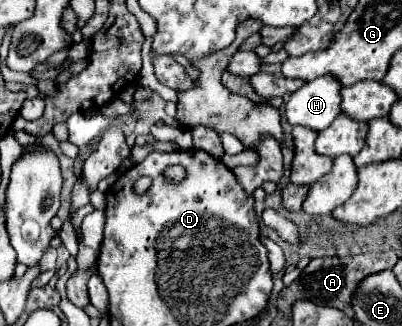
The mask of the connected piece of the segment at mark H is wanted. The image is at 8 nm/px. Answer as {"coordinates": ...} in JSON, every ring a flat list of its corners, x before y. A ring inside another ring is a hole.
{"coordinates":[[315,79,291,93,285,105,285,117,291,125,323,131,341,113,341,83,335,79]]}

